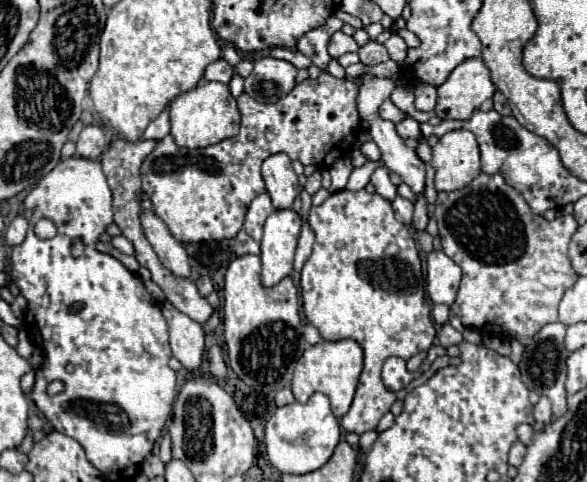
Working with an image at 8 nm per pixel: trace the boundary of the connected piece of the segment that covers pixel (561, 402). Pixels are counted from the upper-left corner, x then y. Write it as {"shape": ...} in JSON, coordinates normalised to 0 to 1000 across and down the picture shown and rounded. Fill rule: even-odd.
{"shape":[[[952,666],[949,670],[935,670],[928,674],[918,691],[908,695],[908,703],[894,716],[894,728],[891,728],[891,741],[888,741],[888,782],[894,790],[894,799],[901,807],[915,807],[922,820],[935,824],[939,836],[942,836],[942,861],[945,865],[956,865],[963,861],[966,853],[966,824],[963,824],[963,786],[966,786],[966,724],[959,716],[959,703],[963,703],[963,687],[966,678],[956,674]]]}

